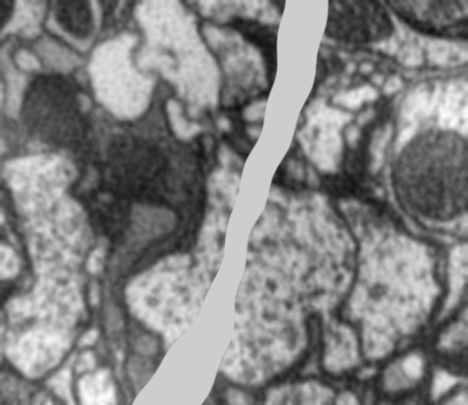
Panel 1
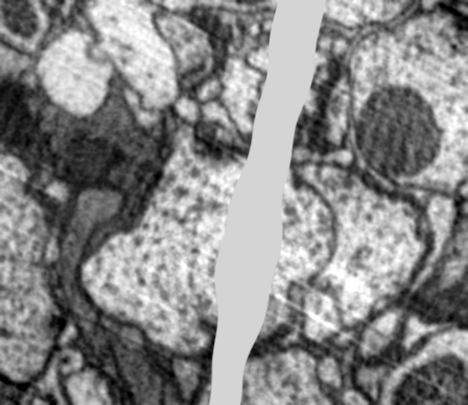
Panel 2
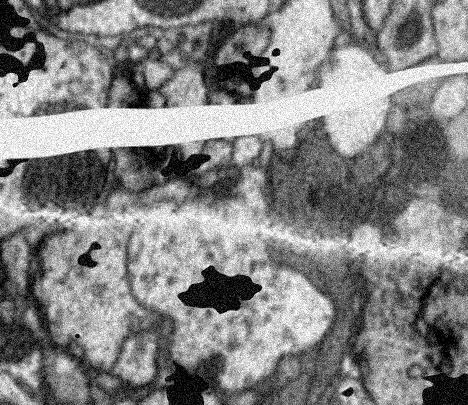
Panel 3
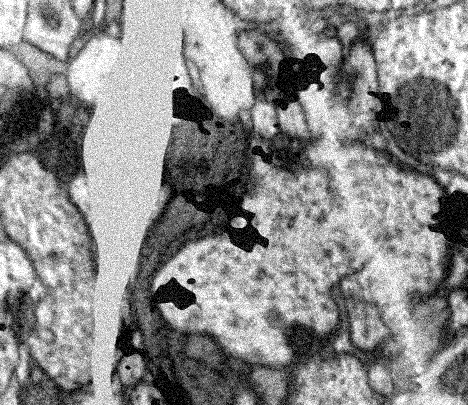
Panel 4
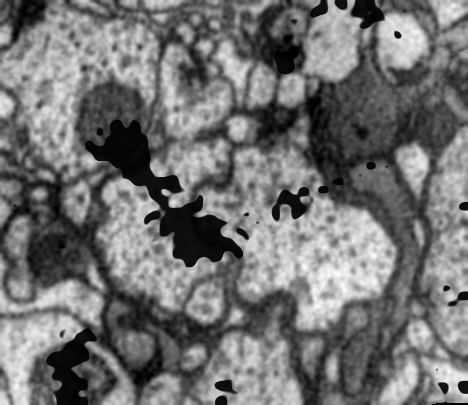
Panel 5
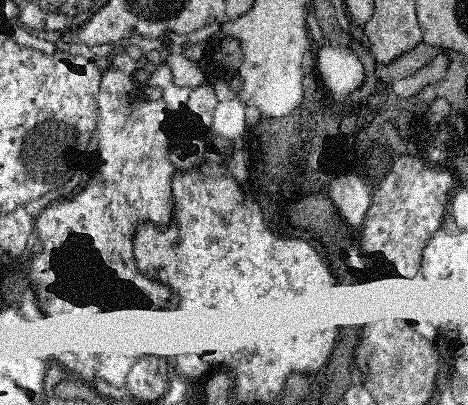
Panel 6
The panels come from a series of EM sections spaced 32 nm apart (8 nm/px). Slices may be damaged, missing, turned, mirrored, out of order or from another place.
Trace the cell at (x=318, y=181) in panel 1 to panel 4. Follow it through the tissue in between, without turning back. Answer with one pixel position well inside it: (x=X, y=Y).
(x=290, y=120)

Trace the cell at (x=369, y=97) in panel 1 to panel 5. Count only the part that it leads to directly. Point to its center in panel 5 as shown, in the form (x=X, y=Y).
(x=203, y=47)

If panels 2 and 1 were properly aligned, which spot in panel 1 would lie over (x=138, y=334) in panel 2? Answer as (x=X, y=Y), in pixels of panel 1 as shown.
(x=156, y=343)

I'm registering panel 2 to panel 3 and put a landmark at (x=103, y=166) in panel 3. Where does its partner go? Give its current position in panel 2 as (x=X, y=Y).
(x=359, y=121)

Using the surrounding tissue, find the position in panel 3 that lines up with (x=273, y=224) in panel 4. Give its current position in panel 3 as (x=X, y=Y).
(x=223, y=248)

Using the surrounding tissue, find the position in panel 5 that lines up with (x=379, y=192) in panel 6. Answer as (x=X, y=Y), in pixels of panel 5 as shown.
(x=439, y=160)

